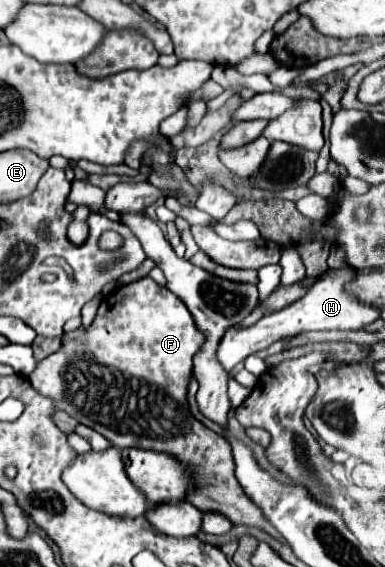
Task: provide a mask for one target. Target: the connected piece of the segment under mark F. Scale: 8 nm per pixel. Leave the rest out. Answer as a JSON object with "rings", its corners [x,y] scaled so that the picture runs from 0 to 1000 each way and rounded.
{"rings":[[[379,487],[286,515],[260,536],[239,575],[166,589],[166,614],[114,631],[73,670],[104,695],[135,698],[156,723],[275,769],[301,790],[348,787],[457,797],[468,811],[504,815],[530,832],[530,847],[540,847],[494,882],[509,896],[525,903],[571,903],[603,924],[675,931],[732,959],[748,959],[696,924],[686,903],[634,871],[610,840],[597,783],[582,769],[499,737],[488,723],[488,653],[530,603],[535,593],[514,582],[478,533]]]}

